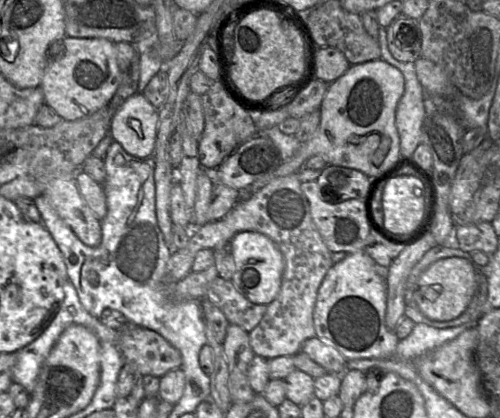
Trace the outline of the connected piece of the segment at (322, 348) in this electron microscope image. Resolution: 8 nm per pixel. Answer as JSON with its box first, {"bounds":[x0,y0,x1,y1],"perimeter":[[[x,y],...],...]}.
{"bounds":[301,338,347,376],"perimeter":[[[319,338],[306,340],[301,348],[311,360],[322,366],[329,374],[343,376],[347,371],[347,360],[334,347],[323,343]]]}

